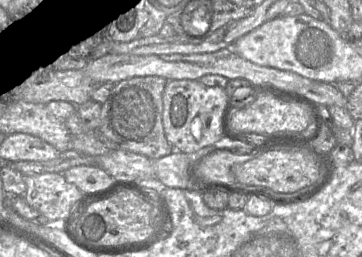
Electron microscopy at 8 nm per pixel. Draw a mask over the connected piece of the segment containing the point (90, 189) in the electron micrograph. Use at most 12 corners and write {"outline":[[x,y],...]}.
{"outline":[[97,165],[63,175],[86,198],[109,193],[115,178]]}

